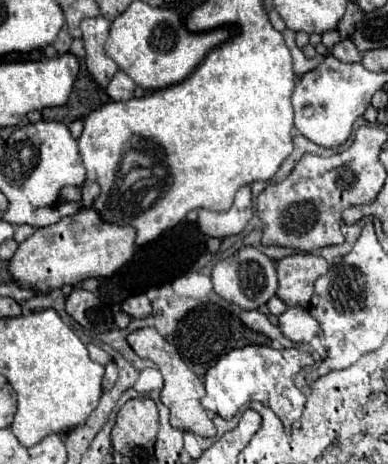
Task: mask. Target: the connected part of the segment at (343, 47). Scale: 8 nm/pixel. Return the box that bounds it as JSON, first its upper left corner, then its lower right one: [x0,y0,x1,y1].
[331,39,361,63]

